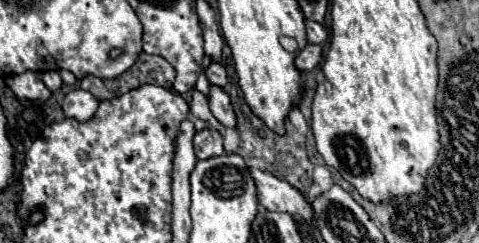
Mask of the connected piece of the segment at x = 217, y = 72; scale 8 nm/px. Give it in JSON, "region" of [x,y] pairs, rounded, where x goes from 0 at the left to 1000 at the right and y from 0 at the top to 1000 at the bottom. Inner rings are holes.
{"region":[[[443,255],[438,280],[430,288],[430,313],[434,313],[438,346],[451,346],[451,354],[468,354],[468,346],[476,337],[476,321],[472,321],[472,280],[468,280],[468,263],[459,263],[459,255]]]}

